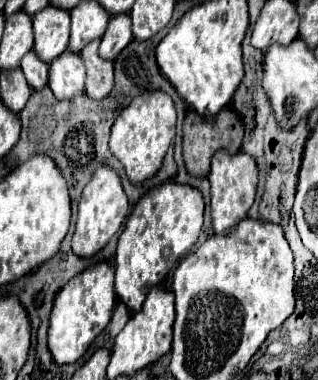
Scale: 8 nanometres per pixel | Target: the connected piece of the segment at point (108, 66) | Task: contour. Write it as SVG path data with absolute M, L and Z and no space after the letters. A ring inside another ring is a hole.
M94 40L80 54L88 70L86 94L94 100L106 98L114 86L114 66L112 62L106 62L98 56L98 46L100 46L100 40Z

